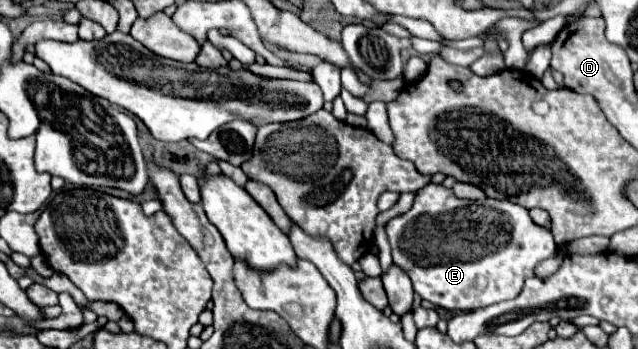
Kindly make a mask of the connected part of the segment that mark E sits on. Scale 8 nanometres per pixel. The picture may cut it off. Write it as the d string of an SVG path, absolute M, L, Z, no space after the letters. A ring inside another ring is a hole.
M441 183L415 191L411 209L387 221L385 233L393 249L393 263L409 275L413 291L449 311L471 311L515 299L525 279L535 275L535 267L557 255L553 233L535 225L525 207L505 199L459 199ZM445 213L449 213L449 227L433 227L433 219Z

